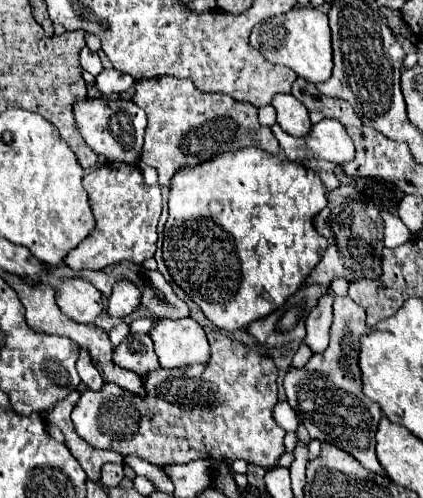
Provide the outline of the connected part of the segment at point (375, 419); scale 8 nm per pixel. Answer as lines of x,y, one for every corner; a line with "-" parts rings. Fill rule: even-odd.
349,296
345,298
335,298
333,302
333,324
331,324
331,342
329,348
319,354
319,356
311,356
311,360
301,368
295,370
291,368
285,376
285,392
287,392
287,402
291,404
291,408
295,408
301,424
307,428
311,438
317,438
321,442
333,444
337,448
343,448
345,452
349,452
353,458
357,458
367,470
387,476
387,472
383,470
383,466
377,460
375,454
375,432
381,420
381,408
367,400
367,396
363,396
361,388
359,388
359,364
357,364
357,356
359,356
359,336
363,336
363,332
367,332
365,326
365,312
363,308
359,308
359,304
355,304

